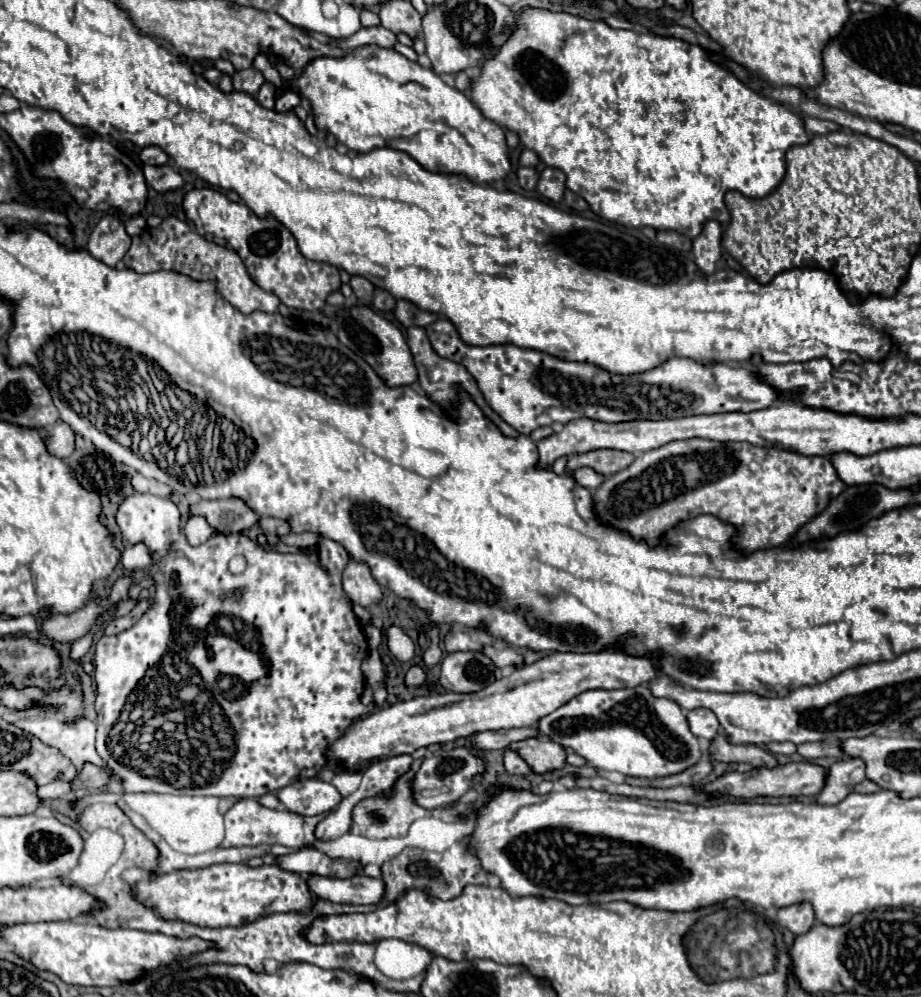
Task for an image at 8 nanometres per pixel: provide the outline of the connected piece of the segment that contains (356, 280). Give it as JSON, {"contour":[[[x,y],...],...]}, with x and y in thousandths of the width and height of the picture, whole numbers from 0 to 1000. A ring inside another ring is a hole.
{"contour":[[[382,278],[380,282],[380,288],[384,290],[384,296],[389,298],[391,304],[402,304],[404,302],[404,294],[406,294],[406,286],[400,284],[400,280],[395,278]]]}

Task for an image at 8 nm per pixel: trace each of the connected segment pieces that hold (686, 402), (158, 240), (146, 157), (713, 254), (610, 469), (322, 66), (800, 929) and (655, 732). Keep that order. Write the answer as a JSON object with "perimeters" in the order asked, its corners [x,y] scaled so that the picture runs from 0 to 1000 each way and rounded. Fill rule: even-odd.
{"perimeters":[[[[486,320],[467,324],[463,334],[469,350],[478,358],[504,366],[517,380],[528,404],[567,436],[599,424],[615,426],[630,418],[654,424],[732,420],[762,414],[821,412],[845,402],[843,392],[825,384],[821,374],[790,364],[758,364],[754,360],[727,358],[719,366],[693,376],[664,376],[641,364],[612,362],[560,346],[506,346]]],[[[180,218],[174,224],[174,228],[159,230],[150,238],[143,238],[143,246],[132,260],[132,266],[148,274],[189,272],[189,274],[204,276],[211,282],[235,282],[235,290],[241,296],[241,300],[248,302],[252,308],[256,308],[265,316],[271,316],[276,312],[298,314],[304,306],[304,300],[300,300],[300,296],[282,290],[269,278],[269,272],[267,272],[263,260],[252,250],[224,242],[202,222],[195,222],[191,218]],[[224,268],[228,270],[228,276],[221,274]]],[[[156,147],[152,151],[152,159],[156,165],[172,165],[172,168],[185,163],[185,157],[174,147]]],[[[769,222],[764,232],[751,242],[756,266],[767,274],[775,274],[777,266],[784,258],[784,226],[780,222]]],[[[656,450],[656,452],[638,452],[638,456],[623,456],[621,460],[617,460],[615,470],[619,474],[623,474],[630,468],[641,468],[647,474],[651,474],[656,478],[662,478],[662,476],[680,470],[686,462],[688,462],[686,454]]],[[[395,45],[369,59],[345,57],[334,63],[321,85],[326,93],[339,103],[343,127],[354,129],[387,153],[400,153],[404,149],[426,145],[428,149],[447,155],[447,159],[452,159],[465,172],[499,174],[515,184],[543,182],[556,170],[547,129],[528,119],[502,91],[486,87],[469,69],[458,69],[454,63],[443,61],[428,49]]],[[[879,906],[849,910],[843,916],[843,926],[847,930],[858,932],[862,938],[871,938],[873,934],[877,934],[884,928],[884,924],[886,920],[884,920],[884,912]]],[[[701,687],[688,691],[634,693],[619,705],[586,721],[584,731],[597,743],[621,749],[651,773],[673,773],[682,779],[714,781],[745,773],[762,759],[758,739],[747,731],[747,723],[727,701],[708,699]]]]}

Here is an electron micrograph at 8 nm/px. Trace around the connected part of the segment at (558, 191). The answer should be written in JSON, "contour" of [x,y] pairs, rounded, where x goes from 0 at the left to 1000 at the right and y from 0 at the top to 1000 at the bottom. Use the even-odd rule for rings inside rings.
{"contour":[[[593,168],[586,176],[584,182],[584,194],[591,196],[593,200],[606,204],[612,198],[612,190],[615,190],[615,176],[608,170],[602,168]]]}

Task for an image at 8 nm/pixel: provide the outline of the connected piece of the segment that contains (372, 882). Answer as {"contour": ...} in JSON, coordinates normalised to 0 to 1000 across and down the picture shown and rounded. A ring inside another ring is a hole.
{"contour":[[[393,876],[378,882],[337,878],[334,892],[347,902],[356,902],[363,906],[382,906],[382,908],[410,906],[417,898],[417,886],[413,882],[404,882]]]}

